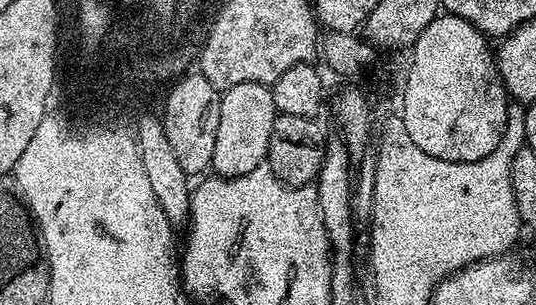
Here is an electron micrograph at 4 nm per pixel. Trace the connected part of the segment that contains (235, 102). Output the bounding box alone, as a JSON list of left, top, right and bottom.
[212,82,279,178]

